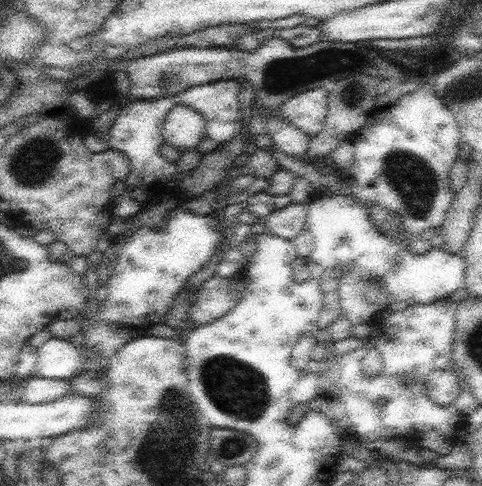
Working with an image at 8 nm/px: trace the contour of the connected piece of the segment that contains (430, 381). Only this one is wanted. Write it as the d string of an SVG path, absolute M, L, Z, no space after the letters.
M439 369L430 372L425 387L432 402L442 406L454 404L461 393L458 376L452 370Z

